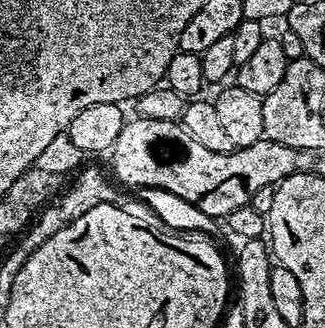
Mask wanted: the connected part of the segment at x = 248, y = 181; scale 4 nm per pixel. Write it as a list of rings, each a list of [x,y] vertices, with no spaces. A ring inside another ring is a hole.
[[[134,117],[131,123],[130,120],[123,122],[120,137],[116,137],[114,147],[108,152],[109,159],[110,167],[114,170],[113,178],[115,180],[118,178],[124,186],[134,187],[134,189],[159,187],[161,190],[167,190],[168,193],[183,198],[196,209],[200,209],[200,212],[213,217],[227,217],[234,210],[249,204],[256,189],[260,189],[261,186],[275,186],[298,171],[298,152],[288,145],[273,143],[265,137],[258,142],[256,150],[253,147],[243,147],[231,151],[229,155],[212,153],[212,149],[204,149],[200,141],[193,139],[182,128],[181,122],[141,117]]]

